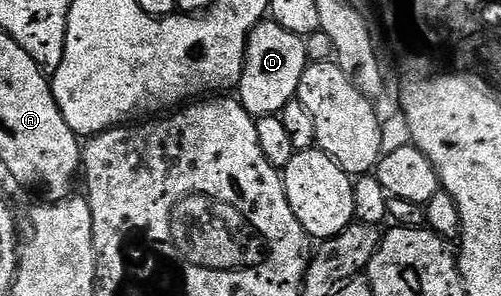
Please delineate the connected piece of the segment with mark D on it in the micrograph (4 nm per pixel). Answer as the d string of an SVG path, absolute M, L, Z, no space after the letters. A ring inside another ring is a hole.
M264 20L251 29L251 35L247 41L247 55L243 65L243 75L237 87L237 97L244 108L256 119L282 115L285 104L296 101L301 76L307 71L308 65L306 41L300 35L281 28L273 20Z

